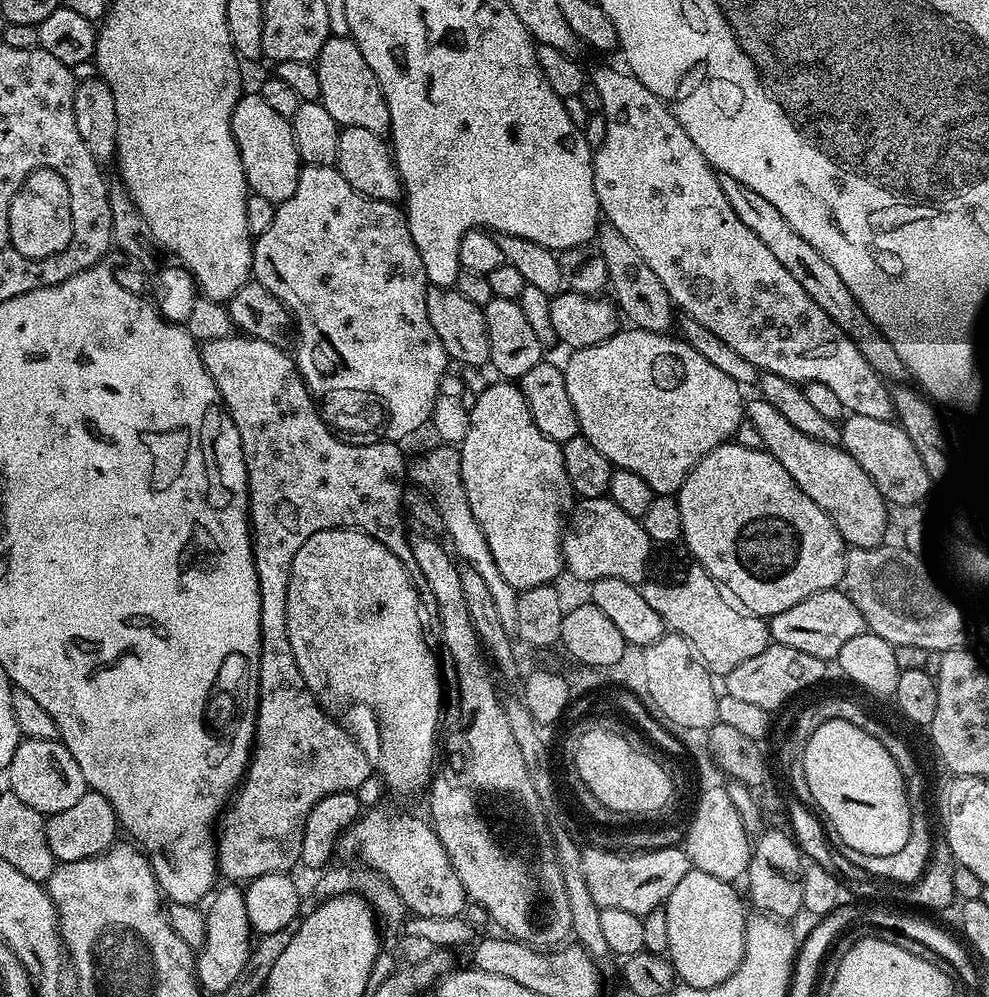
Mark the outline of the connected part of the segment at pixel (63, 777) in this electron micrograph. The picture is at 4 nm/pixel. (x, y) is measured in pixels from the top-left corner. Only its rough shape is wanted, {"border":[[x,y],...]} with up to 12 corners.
{"border":[[21,739],[7,787],[46,818],[89,791],[59,740]]}

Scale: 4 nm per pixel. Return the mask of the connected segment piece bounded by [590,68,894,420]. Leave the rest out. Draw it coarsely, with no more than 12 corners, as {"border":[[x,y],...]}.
{"border":[[591,69],[603,219],[685,317],[851,415],[855,342],[730,206],[678,118]]}

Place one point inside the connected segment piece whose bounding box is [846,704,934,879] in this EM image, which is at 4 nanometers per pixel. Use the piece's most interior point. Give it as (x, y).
(904, 865)

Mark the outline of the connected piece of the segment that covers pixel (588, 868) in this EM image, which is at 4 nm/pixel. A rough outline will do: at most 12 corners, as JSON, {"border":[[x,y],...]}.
{"border":[[680,846],[583,849],[601,909],[644,917],[690,871]]}

